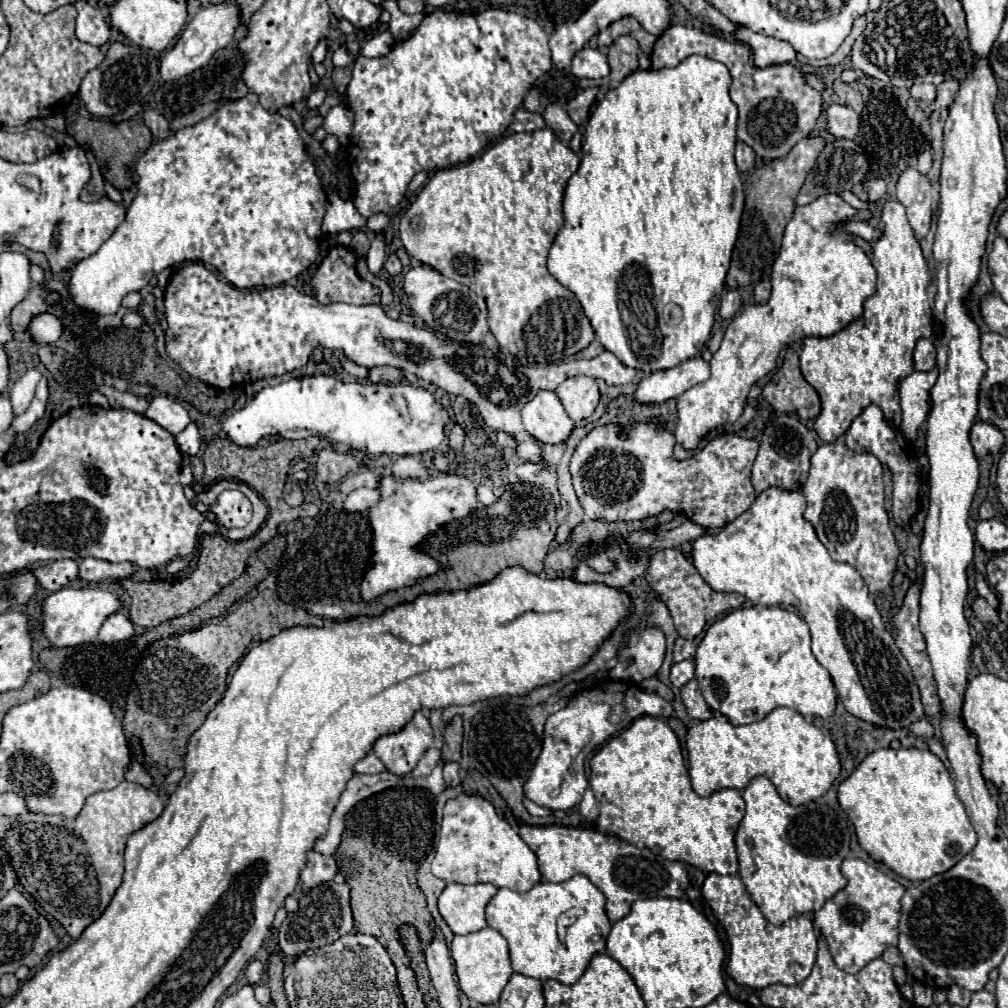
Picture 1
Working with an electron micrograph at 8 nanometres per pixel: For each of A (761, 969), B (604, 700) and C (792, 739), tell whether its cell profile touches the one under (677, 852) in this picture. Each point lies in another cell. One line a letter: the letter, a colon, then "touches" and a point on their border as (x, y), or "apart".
A: touches (722, 874)
B: touches (627, 727)
C: touches (691, 783)

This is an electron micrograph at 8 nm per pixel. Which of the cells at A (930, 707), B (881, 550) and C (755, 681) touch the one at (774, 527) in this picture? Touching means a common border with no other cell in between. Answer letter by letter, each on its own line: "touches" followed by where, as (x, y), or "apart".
A: touches (912, 673)
B: touches (828, 550)
C: touches (815, 656)

